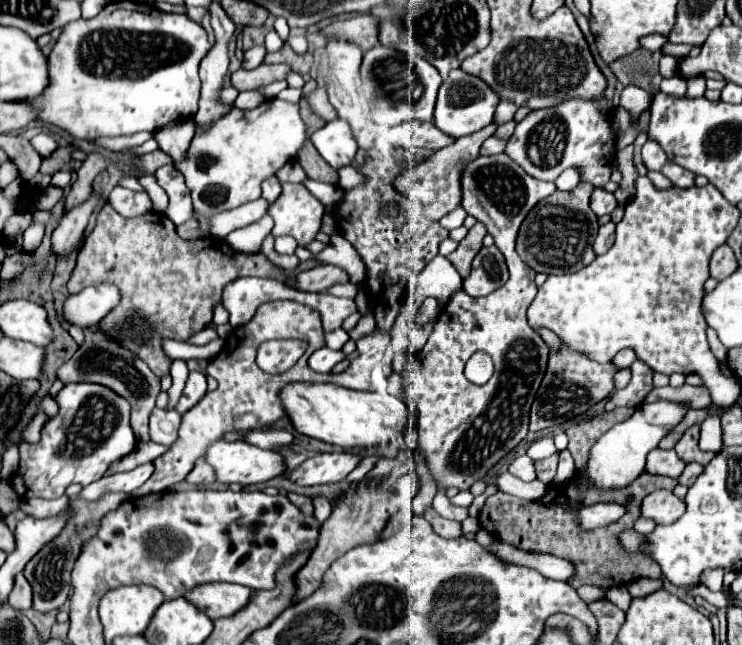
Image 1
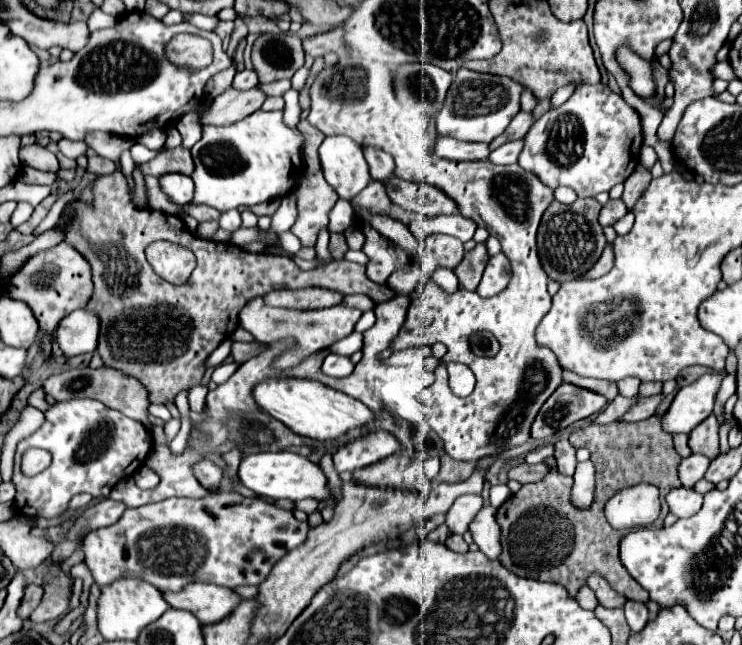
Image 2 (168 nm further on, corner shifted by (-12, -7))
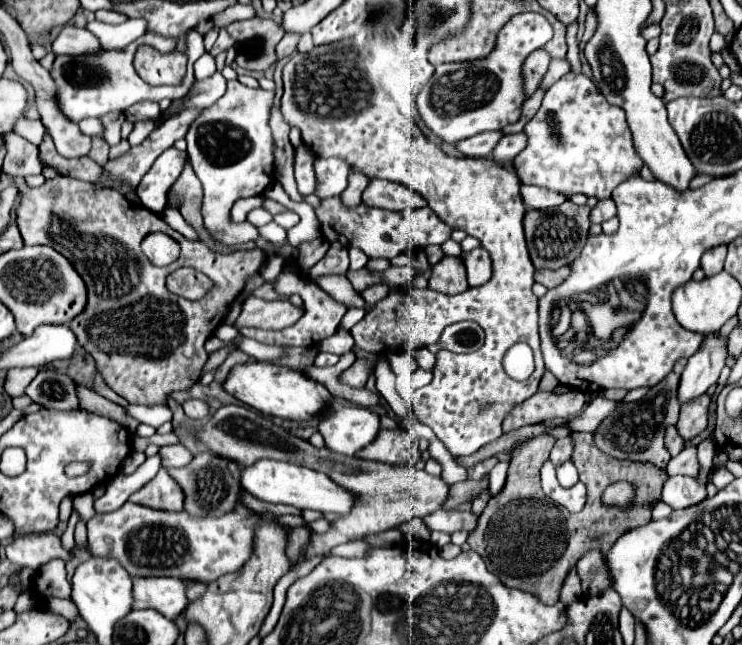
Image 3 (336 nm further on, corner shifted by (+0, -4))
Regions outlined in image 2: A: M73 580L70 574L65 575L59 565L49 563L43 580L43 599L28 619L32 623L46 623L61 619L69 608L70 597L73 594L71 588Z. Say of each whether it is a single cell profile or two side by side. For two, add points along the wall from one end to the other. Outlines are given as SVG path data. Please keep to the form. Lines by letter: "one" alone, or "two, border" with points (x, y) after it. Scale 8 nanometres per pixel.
A: one

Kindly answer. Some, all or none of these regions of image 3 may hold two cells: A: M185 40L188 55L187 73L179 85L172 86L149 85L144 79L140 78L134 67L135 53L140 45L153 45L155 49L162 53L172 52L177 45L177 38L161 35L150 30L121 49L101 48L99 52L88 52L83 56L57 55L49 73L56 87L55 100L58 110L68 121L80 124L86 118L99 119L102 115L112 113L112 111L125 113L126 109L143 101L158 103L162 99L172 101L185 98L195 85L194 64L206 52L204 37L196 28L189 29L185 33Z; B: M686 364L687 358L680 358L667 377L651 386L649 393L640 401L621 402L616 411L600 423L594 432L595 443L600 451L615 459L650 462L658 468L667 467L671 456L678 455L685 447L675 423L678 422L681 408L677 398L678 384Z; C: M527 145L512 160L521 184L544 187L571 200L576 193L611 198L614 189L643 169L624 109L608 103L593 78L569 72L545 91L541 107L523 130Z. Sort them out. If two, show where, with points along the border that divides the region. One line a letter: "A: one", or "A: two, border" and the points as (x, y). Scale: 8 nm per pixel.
A: one
B: two, border (674, 425), (670, 425), (664, 431), (664, 445), (671, 455)
C: one

